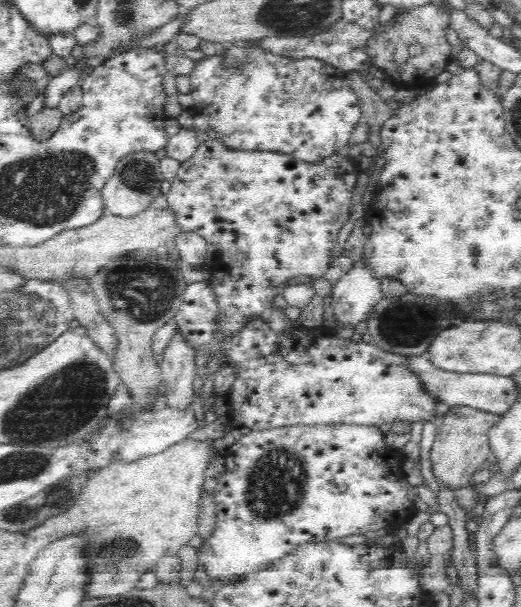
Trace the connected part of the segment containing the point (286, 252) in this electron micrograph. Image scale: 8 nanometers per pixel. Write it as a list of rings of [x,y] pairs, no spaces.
[[[214,137],[198,143],[192,155],[188,156],[188,159],[185,159],[181,163],[180,169],[173,175],[170,190],[167,193],[167,202],[168,206],[172,206],[172,208],[178,210],[178,216],[180,216],[178,222],[182,224],[182,231],[196,231],[198,234],[204,236],[208,243],[215,243],[224,261],[224,269],[211,273],[209,280],[206,281],[207,286],[212,290],[213,297],[215,297],[217,307],[217,314],[213,321],[213,325],[215,325],[213,329],[213,339],[215,339],[215,341],[228,343],[228,341],[232,341],[234,337],[238,337],[252,321],[266,317],[273,308],[274,299],[276,299],[278,295],[283,295],[284,291],[288,289],[288,285],[290,285],[288,281],[290,281],[292,277],[305,275],[313,279],[318,279],[324,275],[331,262],[330,254],[336,251],[337,234],[350,215],[352,191],[359,173],[360,169],[355,160],[346,159],[337,152],[326,157],[323,163],[320,163],[318,166],[312,166],[282,152],[230,147],[228,144],[224,144],[224,142]]]

